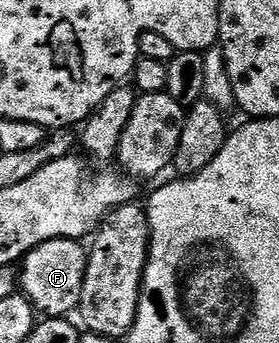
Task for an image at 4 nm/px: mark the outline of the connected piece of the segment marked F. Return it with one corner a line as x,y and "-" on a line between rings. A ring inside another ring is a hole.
78,239
47,240
25,255
19,263
19,290
45,318
63,318
81,305
85,270
89,266
87,250

